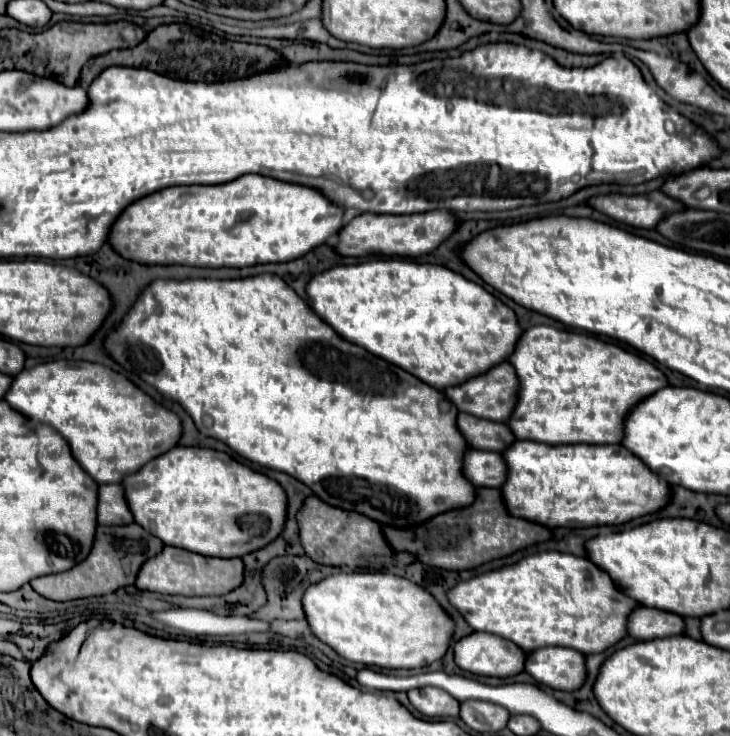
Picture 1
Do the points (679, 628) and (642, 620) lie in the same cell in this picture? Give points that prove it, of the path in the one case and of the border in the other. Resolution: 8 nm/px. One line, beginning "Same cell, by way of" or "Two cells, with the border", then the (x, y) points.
Same cell, by way of (643, 629)

